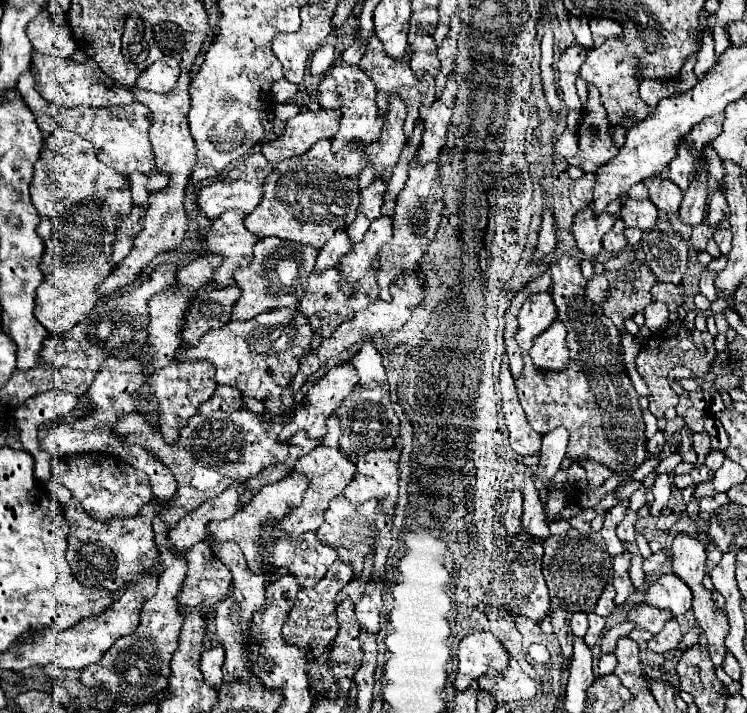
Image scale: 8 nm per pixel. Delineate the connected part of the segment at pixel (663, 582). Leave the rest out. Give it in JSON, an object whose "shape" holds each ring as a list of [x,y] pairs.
{"shape":[[[663,574],[643,590],[643,600],[649,606],[669,610],[673,616],[681,616],[691,608],[693,592],[675,574]]]}

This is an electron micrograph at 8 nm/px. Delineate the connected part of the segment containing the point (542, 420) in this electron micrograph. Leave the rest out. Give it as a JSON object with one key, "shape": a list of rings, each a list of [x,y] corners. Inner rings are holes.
{"shape":[[[561,256],[549,264],[549,270],[553,274],[553,302],[559,318],[567,326],[567,346],[571,356],[563,370],[553,372],[537,368],[525,352],[523,372],[515,378],[519,402],[533,430],[543,435],[560,426],[567,428],[567,452],[583,452],[581,456],[597,460],[619,474],[621,482],[615,488],[615,496],[623,502],[642,484],[633,478],[633,470],[623,468],[639,468],[647,460],[647,450],[639,396],[621,364],[619,330],[601,308],[585,296],[587,280],[581,274],[579,260],[573,256]]]}

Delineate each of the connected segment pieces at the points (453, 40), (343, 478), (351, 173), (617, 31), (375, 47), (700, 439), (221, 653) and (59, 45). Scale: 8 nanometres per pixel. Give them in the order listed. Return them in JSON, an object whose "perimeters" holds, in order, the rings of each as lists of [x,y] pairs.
{"perimeters":[[[[453,16],[453,20],[451,20],[451,30],[449,30],[449,34],[445,36],[443,44],[441,44],[441,47],[437,51],[437,56],[441,63],[439,72],[435,77],[437,98],[441,96],[449,74],[453,71],[453,63],[458,50],[457,38],[459,38],[459,34],[461,34],[461,18],[459,18],[459,16]]],[[[331,416],[331,418],[327,420],[327,430],[329,430],[329,434],[321,440],[321,444],[319,444],[319,446],[315,446],[315,448],[313,448],[309,454],[305,454],[303,458],[299,458],[299,460],[297,460],[297,464],[295,464],[295,466],[291,468],[291,472],[287,474],[287,476],[291,476],[291,474],[305,476],[305,478],[307,478],[307,482],[309,482],[307,492],[305,492],[305,496],[303,496],[303,502],[301,502],[299,506],[291,508],[291,512],[289,512],[289,514],[285,514],[283,518],[273,520],[273,524],[275,524],[277,528],[281,528],[283,532],[287,532],[287,534],[291,534],[291,536],[299,536],[301,532],[311,532],[311,530],[317,530],[317,528],[321,526],[321,520],[323,520],[325,510],[329,508],[331,498],[335,498],[337,494],[341,494],[341,490],[345,488],[345,484],[349,484],[349,480],[351,480],[351,478],[353,478],[353,474],[355,474],[355,464],[353,464],[353,462],[349,462],[349,460],[347,460],[347,456],[339,452],[339,436],[341,436],[341,426],[339,426],[337,416]]],[[[321,140],[301,156],[279,162],[263,184],[261,204],[245,216],[245,228],[259,238],[277,236],[299,244],[323,248],[325,242],[337,232],[349,226],[357,216],[359,186],[357,176],[365,168],[365,150],[331,152],[331,142]]],[[[589,18],[589,26],[591,26],[593,36],[603,36],[603,38],[621,36],[621,32],[623,32],[621,24],[611,18]]],[[[377,36],[371,38],[367,52],[359,62],[359,68],[367,72],[369,78],[375,82],[377,102],[385,102],[385,104],[389,104],[389,98],[393,94],[397,94],[405,86],[413,86],[417,80],[413,76],[413,70],[409,68],[409,56],[405,56],[401,64],[397,64],[395,60],[389,60]]],[[[689,430],[689,436],[691,436],[691,444],[693,444],[695,452],[697,452],[697,462],[695,462],[695,464],[701,466],[701,464],[705,462],[707,454],[711,452],[710,436],[706,431],[693,432],[693,430]]],[[[211,646],[209,650],[203,652],[201,656],[201,672],[205,676],[205,682],[219,686],[223,680],[223,660],[225,660],[225,650],[223,646]]],[[[43,10],[35,20],[27,26],[27,36],[39,54],[51,54],[59,58],[67,58],[77,50],[77,44],[71,36],[69,26],[55,24],[49,16],[49,10]]]]}

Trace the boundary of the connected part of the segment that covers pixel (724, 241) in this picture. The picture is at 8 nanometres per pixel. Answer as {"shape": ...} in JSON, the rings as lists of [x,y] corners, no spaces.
{"shape":[[[717,228],[715,230],[715,242],[717,242],[717,246],[721,248],[723,254],[729,254],[729,248],[731,248],[731,230]]]}

